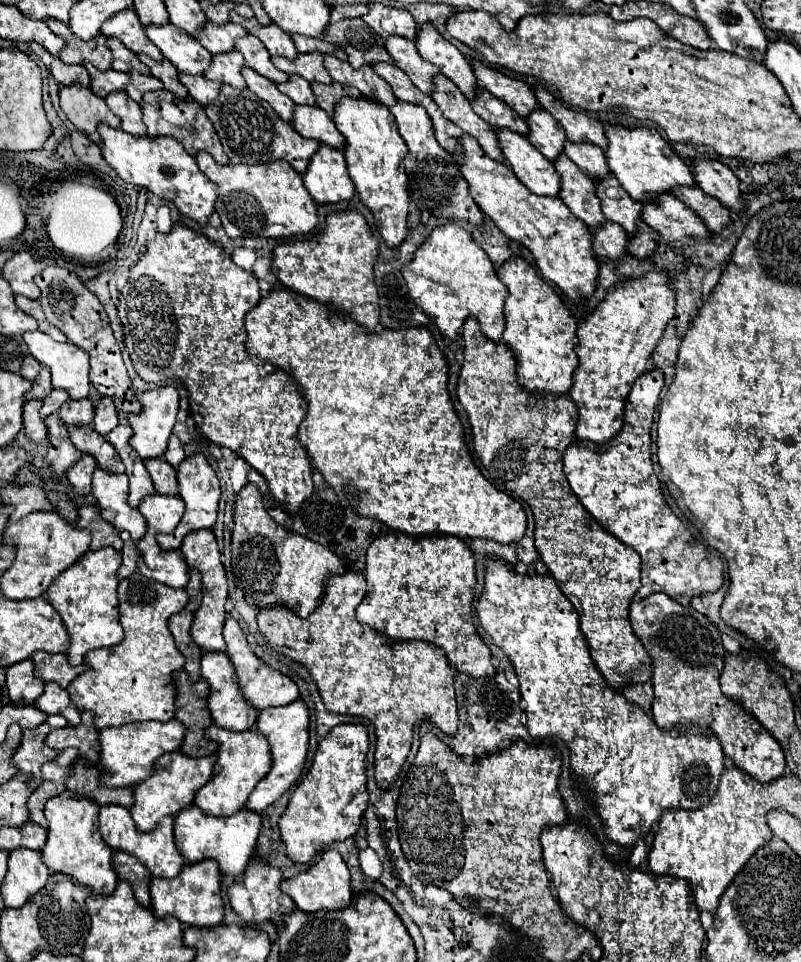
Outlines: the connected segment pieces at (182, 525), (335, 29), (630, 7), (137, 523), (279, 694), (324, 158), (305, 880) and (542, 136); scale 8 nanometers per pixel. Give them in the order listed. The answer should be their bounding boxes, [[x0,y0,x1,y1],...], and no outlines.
[[158,453,220,551],[328,19,394,69],[610,1,712,49],[92,469,146,541],[224,617,298,711],[304,145,354,205],[280,851,352,913],[526,109,566,161]]

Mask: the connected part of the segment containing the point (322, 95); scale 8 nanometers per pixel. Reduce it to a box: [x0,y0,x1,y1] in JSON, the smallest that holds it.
[312,83,362,115]

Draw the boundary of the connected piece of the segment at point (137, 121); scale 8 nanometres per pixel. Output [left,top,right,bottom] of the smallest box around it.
[106,91,146,137]

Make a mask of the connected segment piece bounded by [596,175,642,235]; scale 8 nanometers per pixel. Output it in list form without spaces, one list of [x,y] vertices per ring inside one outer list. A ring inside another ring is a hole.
[[[612,175],[600,179],[600,183],[596,183],[596,189],[602,201],[604,215],[610,221],[620,223],[628,235],[638,233],[638,223],[642,221],[642,205],[632,201],[632,197],[628,197],[628,193]]]

